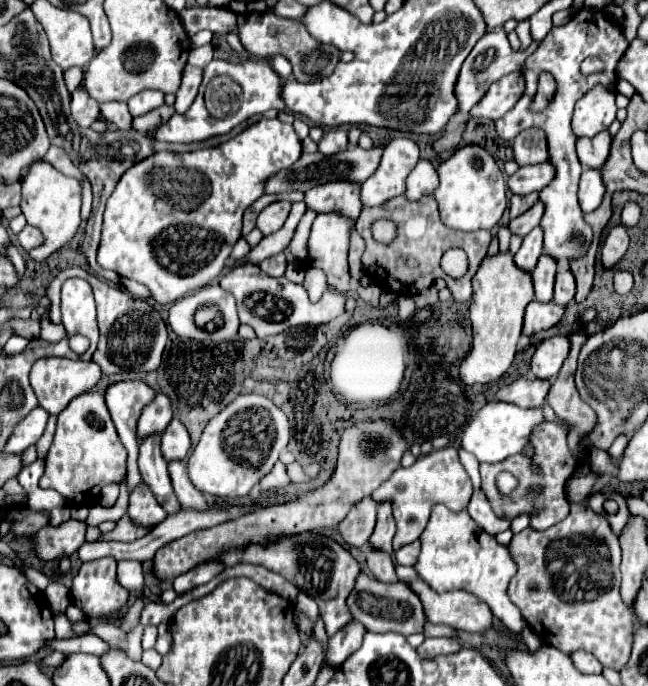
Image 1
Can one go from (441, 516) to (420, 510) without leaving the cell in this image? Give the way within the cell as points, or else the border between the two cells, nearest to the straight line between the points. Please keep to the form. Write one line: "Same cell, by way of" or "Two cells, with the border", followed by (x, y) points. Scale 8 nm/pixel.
Two cells, with the border (419, 540), (420, 535), (422, 535), (427, 527), (434, 505), (445, 504), (448, 509), (455, 512), (467, 510)

